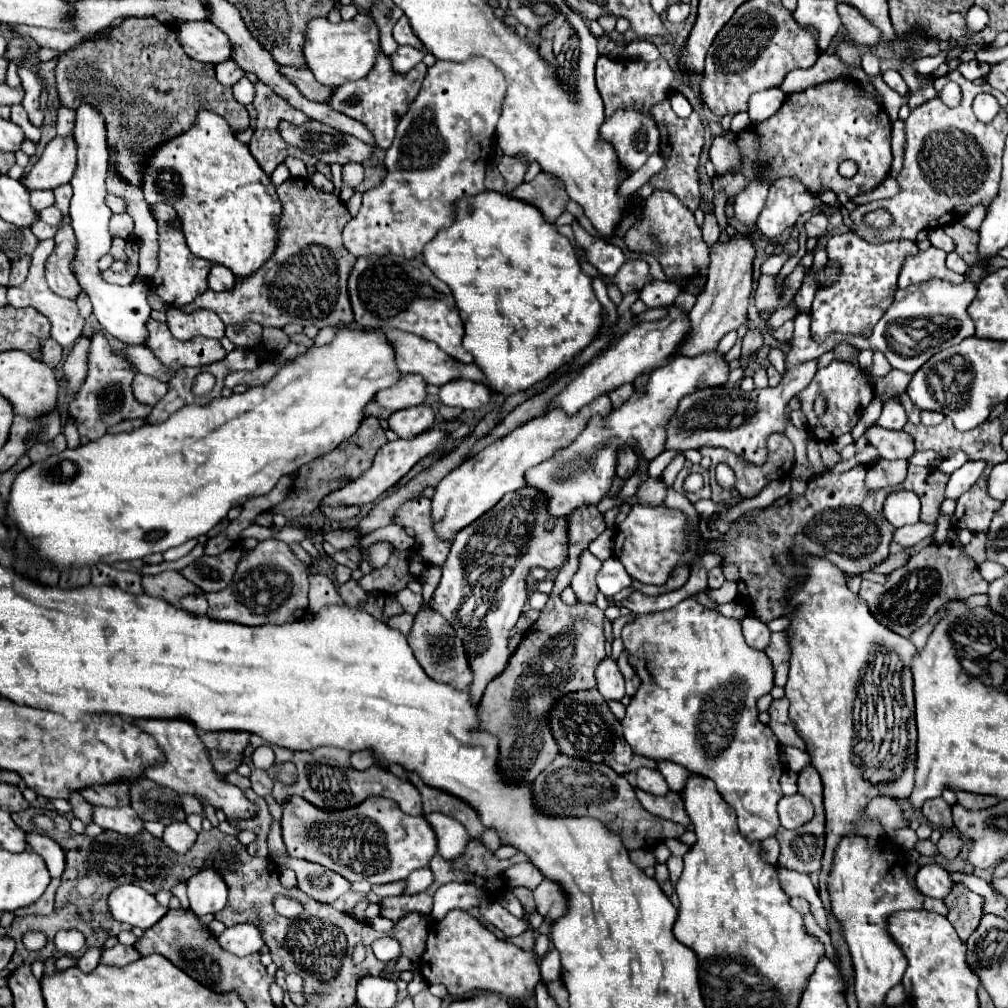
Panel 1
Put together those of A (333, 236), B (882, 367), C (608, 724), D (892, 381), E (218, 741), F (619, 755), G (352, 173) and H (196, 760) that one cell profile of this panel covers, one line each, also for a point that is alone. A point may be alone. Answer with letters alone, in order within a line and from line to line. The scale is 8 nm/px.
A
B
C F
D
E
G
H

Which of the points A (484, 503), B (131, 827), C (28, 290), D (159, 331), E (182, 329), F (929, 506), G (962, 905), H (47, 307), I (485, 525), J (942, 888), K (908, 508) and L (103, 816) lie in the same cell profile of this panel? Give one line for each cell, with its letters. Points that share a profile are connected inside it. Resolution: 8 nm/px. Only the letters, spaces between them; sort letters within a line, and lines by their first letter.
A
B L
C H
D
E
F
G
I
J
K

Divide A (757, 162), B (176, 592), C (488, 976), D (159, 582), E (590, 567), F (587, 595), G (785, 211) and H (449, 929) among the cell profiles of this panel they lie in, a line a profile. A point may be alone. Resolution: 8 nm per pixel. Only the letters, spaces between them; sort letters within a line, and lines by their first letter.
A
B D
C H
E F
G

